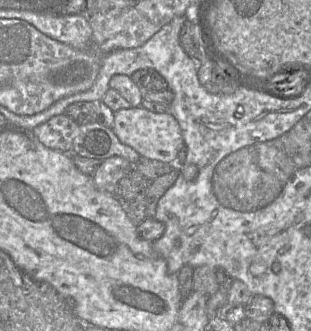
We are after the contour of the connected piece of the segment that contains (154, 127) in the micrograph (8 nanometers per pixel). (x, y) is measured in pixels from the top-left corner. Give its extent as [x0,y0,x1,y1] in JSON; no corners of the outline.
[112,107,184,164]

